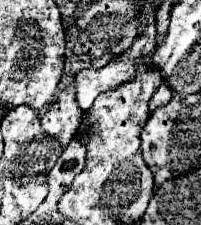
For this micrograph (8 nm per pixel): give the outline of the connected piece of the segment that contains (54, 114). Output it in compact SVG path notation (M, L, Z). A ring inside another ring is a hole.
M74 85L66 87L58 101L42 115L42 129L56 139L62 147L70 143L70 139L78 133L78 125L82 123L82 111L76 103Z

